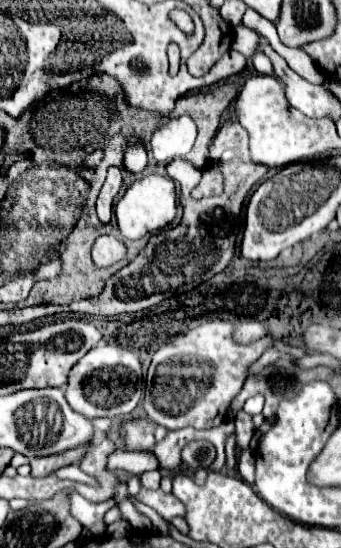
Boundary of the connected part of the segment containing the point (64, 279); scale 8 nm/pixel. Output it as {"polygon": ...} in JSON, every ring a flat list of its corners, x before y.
{"polygon":[[76,226,76,230,70,234,66,242,58,246,58,254,62,260,62,270,54,280,42,280,36,282,30,290,30,298,26,300,26,306,36,306,36,304,70,304,74,300,82,298,94,298,104,290,104,282,126,266,130,260,123,260,118,264,108,267,108,270,100,270,92,264,90,260,90,242,94,236,84,236,84,226]]}

